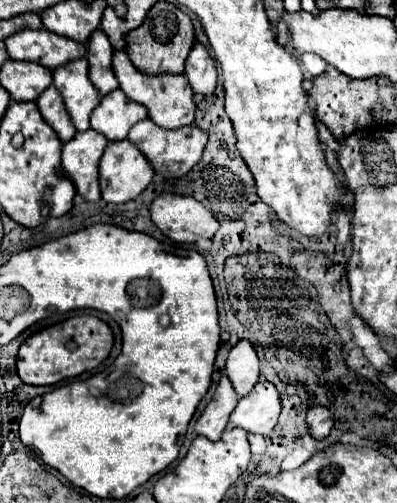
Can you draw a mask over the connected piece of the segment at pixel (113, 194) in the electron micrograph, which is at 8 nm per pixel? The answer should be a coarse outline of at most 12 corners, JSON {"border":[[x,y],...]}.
{"border":[[128,139],[100,159],[102,199],[136,199],[154,177]]}

